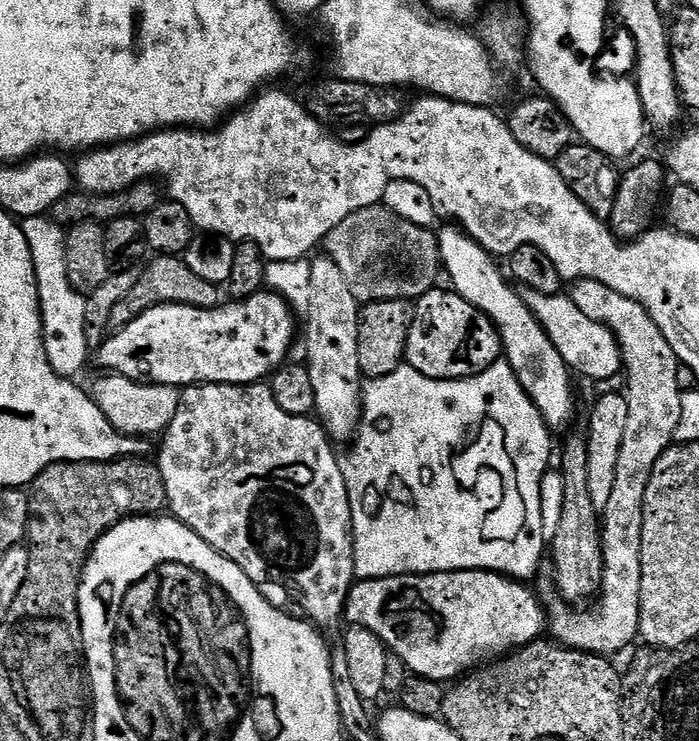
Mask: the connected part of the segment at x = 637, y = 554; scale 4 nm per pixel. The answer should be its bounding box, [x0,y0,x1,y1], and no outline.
[538,280,682,657]

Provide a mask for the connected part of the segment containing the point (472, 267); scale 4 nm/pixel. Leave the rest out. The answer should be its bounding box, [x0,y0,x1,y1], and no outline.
[438,227,576,429]

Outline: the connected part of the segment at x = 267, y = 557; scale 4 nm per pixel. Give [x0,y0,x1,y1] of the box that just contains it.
[158,383,358,625]

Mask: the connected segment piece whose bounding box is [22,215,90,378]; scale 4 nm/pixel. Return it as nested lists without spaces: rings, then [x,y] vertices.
[[[47,215],[25,220],[22,227],[29,243],[30,258],[34,260],[46,358],[59,376],[76,378],[88,360],[90,349],[86,342],[86,296],[70,286],[70,278],[66,274],[65,229]]]

